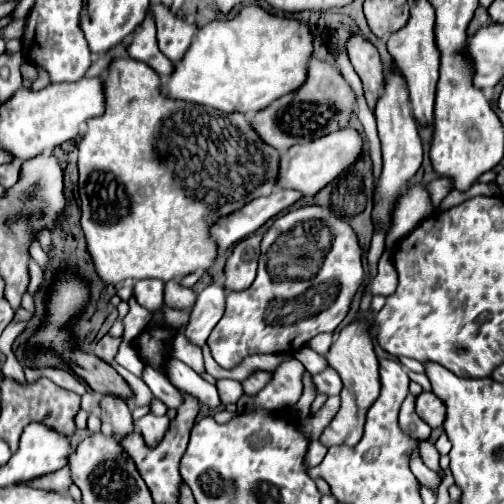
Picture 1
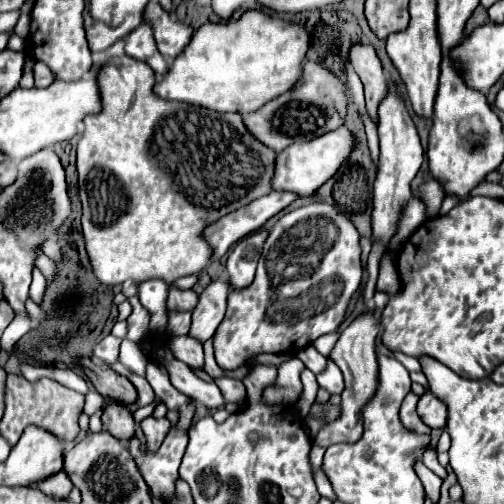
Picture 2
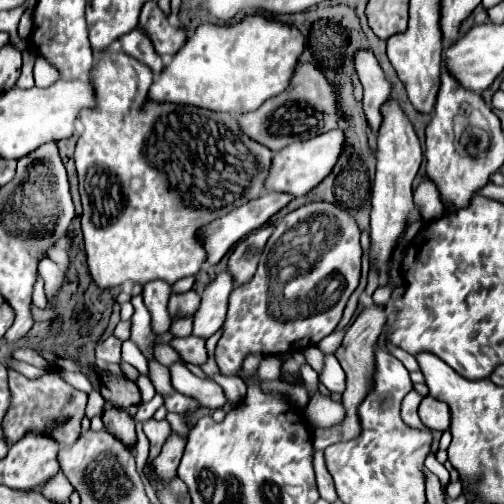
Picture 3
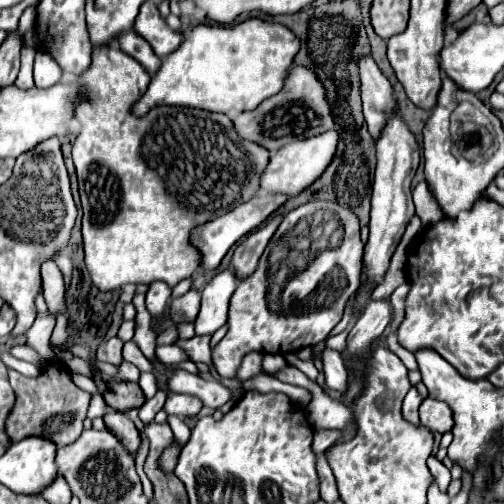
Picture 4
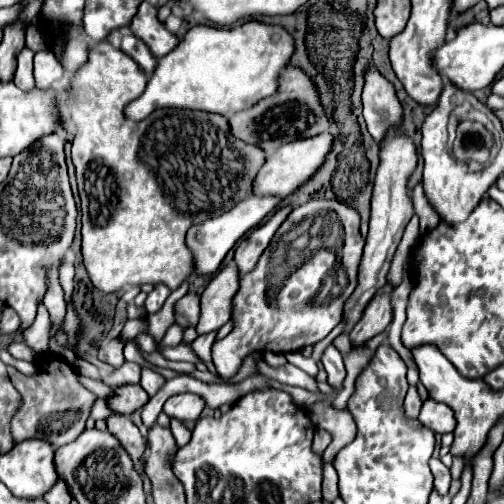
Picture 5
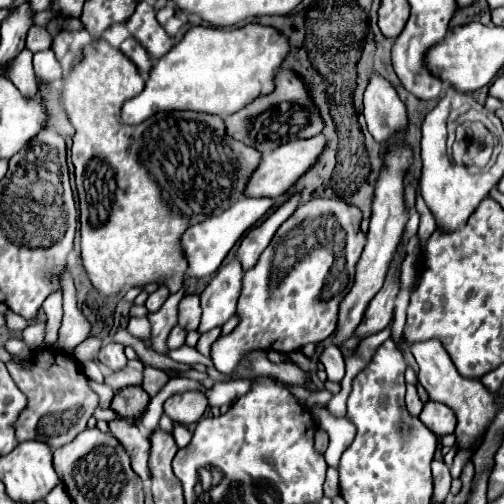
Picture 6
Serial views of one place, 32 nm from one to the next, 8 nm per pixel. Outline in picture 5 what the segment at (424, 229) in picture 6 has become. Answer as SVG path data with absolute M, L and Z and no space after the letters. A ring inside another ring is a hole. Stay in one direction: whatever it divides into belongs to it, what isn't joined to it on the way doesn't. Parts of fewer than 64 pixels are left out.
M418 184L414 188L414 194L412 194L412 204L414 204L414 210L416 214L420 216L420 236L424 236L428 230L436 228L440 218L436 214L436 210L428 204L426 196L424 196L424 190L422 190L422 184Z

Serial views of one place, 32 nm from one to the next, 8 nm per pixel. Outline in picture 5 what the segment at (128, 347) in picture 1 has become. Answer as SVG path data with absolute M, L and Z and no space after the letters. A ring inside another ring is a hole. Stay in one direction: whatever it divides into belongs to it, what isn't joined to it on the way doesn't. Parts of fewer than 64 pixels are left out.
M126 344L126 348L124 348L124 356L126 356L126 360L130 360L130 362L140 362L142 368L152 368L152 366L142 358L142 354L138 352L138 348L136 348L134 344Z

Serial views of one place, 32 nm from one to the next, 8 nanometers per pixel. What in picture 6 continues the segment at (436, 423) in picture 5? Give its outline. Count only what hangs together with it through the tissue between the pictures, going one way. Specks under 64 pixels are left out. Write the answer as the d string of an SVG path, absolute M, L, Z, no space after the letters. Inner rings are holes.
M432 400L428 404L424 404L420 420L424 420L424 424L428 428L432 428L432 432L436 432L436 436L452 434L454 428L456 428L456 416L454 416L454 412L446 404L432 402Z

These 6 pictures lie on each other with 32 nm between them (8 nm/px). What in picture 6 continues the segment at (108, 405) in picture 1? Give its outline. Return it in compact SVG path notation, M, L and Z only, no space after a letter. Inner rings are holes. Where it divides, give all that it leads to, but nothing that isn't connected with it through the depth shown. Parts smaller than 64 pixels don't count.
M114 420L110 422L110 432L120 440L120 444L128 450L132 458L132 468L142 480L150 478L148 470L148 452L150 452L150 440L140 432L136 424L128 424L128 420Z

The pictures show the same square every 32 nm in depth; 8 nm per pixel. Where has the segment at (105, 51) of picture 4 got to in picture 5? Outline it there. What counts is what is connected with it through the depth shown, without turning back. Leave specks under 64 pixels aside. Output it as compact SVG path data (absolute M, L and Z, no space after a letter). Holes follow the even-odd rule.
M106 40L88 46L86 64L82 64L74 72L74 76L70 78L70 84L68 84L66 106L68 106L72 122L76 124L76 136L72 140L72 162L76 166L76 180L78 180L78 192L80 192L80 202L82 202L82 206L80 206L80 210L82 210L82 258L84 258L84 266L88 270L92 284L104 294L118 292L120 288L124 288L128 284L132 284L132 286L166 284L170 290L176 290L192 272L192 254L188 252L188 248L184 244L186 230L192 224L198 224L206 218L226 212L232 206L232 202L236 204L236 202L244 200L246 196L250 196L250 192L248 192L250 178L254 178L254 174L260 170L260 164L264 164L264 152L252 144L244 144L242 140L236 140L228 132L226 118L220 114L208 114L208 112L200 112L200 110L160 110L160 112L152 112L152 116L148 116L148 120L142 120L140 124L128 124L128 120L124 120L124 114L122 114L124 104L132 102L136 96L140 96L140 92L144 88L146 88L146 76L140 74L140 66L136 66L130 56L126 56L122 50L110 46L110 42L106 42Z

